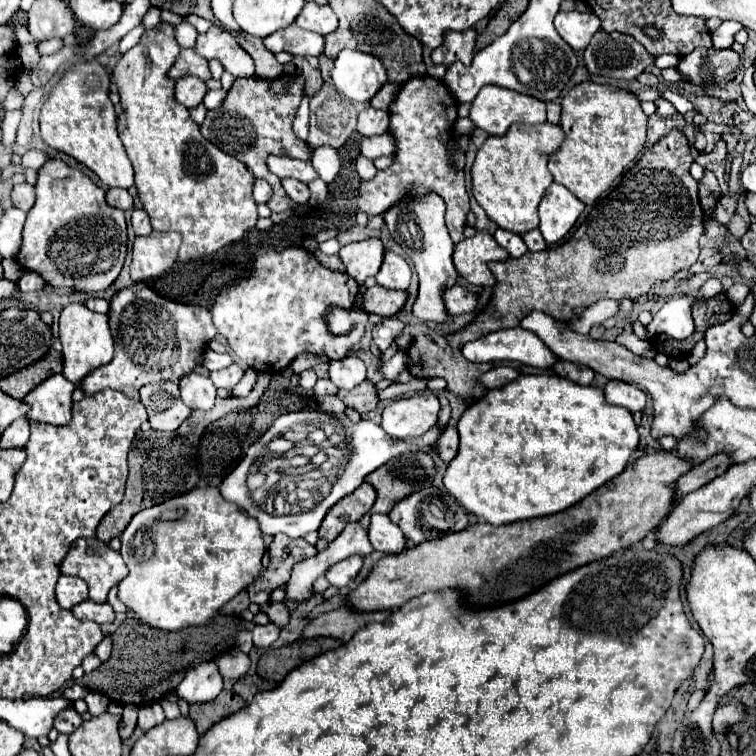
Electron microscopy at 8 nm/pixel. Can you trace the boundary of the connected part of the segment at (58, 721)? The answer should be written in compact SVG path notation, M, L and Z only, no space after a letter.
M65 708L55 716L53 726L61 732L61 734L71 734L75 728L79 728L79 724L83 722L83 718L79 716L79 712L75 708Z

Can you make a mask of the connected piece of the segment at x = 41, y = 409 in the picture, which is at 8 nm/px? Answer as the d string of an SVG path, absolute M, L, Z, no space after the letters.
M63 374L47 378L23 398L23 402L29 404L27 418L55 426L69 424L73 390L75 384L69 382Z

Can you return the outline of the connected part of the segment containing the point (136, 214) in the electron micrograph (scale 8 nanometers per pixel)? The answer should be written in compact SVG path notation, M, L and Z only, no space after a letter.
M133 210L133 216L131 216L131 224L133 224L133 230L137 236L147 236L151 234L151 220L149 220L149 214L145 210Z

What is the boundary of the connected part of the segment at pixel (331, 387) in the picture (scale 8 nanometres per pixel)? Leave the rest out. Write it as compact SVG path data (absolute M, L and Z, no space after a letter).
M319 378L319 380L317 380L317 384L315 384L315 388L313 388L313 392L315 392L317 396L337 394L337 388L335 388L335 384L333 384L329 378Z

